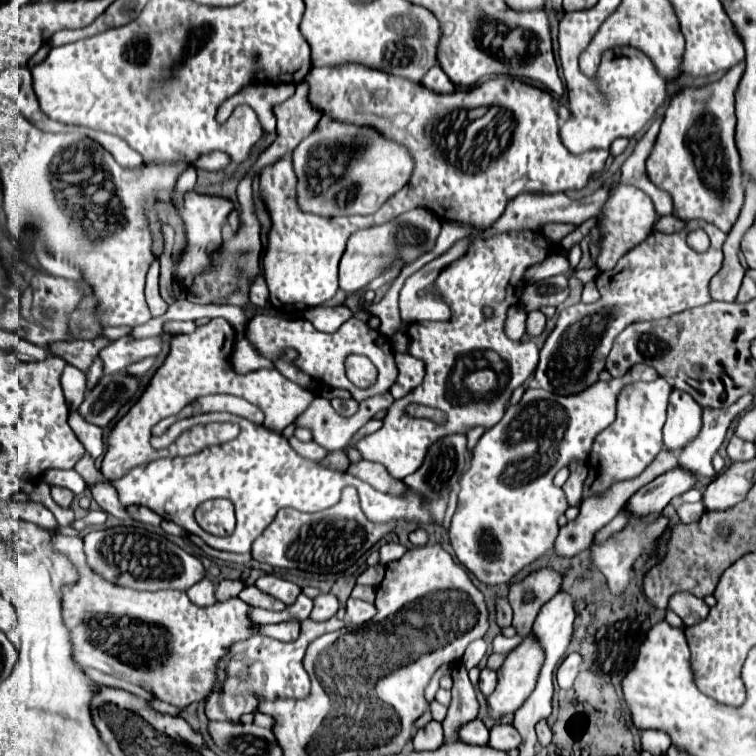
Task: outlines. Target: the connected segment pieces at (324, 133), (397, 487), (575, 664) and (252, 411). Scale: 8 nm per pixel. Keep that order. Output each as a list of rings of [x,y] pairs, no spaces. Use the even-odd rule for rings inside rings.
[[[321,117],[317,129],[293,151],[293,169],[297,173],[297,205],[305,207],[305,213],[317,213],[323,217],[371,215],[387,201],[389,195],[397,193],[409,181],[413,159],[403,145],[387,141],[371,127],[363,129],[349,123],[325,121],[325,117]]]
[[[363,459],[359,463],[351,463],[347,471],[353,473],[355,477],[361,477],[363,481],[367,481],[377,491],[383,491],[383,493],[405,493],[405,489],[407,489],[407,485],[403,481],[391,477],[389,471],[381,463]]]
[[[569,653],[565,657],[565,661],[559,665],[557,669],[557,681],[561,689],[569,689],[579,673],[579,665],[581,665],[581,655],[579,653]]]
[[[209,395],[209,397],[201,397],[199,399],[199,405],[203,409],[203,413],[213,413],[213,411],[227,411],[227,413],[235,413],[239,417],[245,417],[253,423],[263,423],[265,415],[263,411],[241,399],[241,397],[235,397],[235,395]]]

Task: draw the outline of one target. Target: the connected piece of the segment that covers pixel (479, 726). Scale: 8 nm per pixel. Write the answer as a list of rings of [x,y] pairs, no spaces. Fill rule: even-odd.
[[[481,719],[469,721],[469,725],[461,727],[461,741],[471,743],[471,745],[487,745],[489,739],[489,729],[483,725]]]

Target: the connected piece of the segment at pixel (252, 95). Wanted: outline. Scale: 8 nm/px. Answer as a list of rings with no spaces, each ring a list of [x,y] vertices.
[[[289,83],[289,85],[253,85],[253,87],[247,87],[243,91],[239,91],[237,95],[233,95],[231,99],[227,99],[219,107],[217,121],[225,123],[237,105],[247,103],[257,113],[263,131],[265,133],[273,133],[275,131],[273,107],[281,105],[283,101],[287,101],[293,93],[295,93],[295,85],[293,83]]]

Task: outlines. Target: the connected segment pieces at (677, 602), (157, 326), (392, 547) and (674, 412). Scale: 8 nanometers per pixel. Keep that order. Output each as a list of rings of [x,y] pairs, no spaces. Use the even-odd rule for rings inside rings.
[[[685,591],[675,593],[673,597],[669,597],[667,609],[675,611],[687,627],[697,625],[697,623],[703,621],[705,615],[709,613],[709,607],[703,603],[703,599],[691,595],[691,593],[685,593]]]
[[[159,317],[159,319],[151,319],[151,321],[147,321],[145,325],[141,325],[141,327],[135,327],[135,329],[131,329],[131,337],[135,339],[135,337],[141,337],[141,339],[145,339],[145,337],[155,337],[155,335],[161,335],[163,333],[163,319]]]
[[[387,543],[387,545],[383,545],[381,549],[379,549],[379,553],[381,553],[381,565],[387,565],[387,563],[391,563],[391,561],[397,561],[397,559],[401,559],[403,555],[405,555],[405,547],[403,545],[399,545],[399,543]]]
[[[679,389],[671,391],[667,423],[663,427],[663,447],[669,451],[683,449],[701,429],[701,405],[681,393]]]

